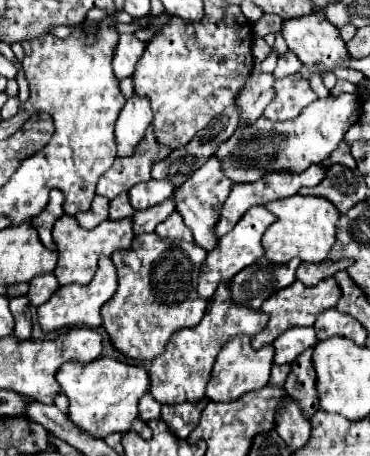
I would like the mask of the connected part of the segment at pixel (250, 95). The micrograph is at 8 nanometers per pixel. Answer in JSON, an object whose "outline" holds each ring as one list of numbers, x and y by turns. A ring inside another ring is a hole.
{"outline":[[253,71,241,93,237,95,237,105,241,107,241,121,253,123,257,117,263,115,265,107,275,97,275,75,273,73,259,73]]}

